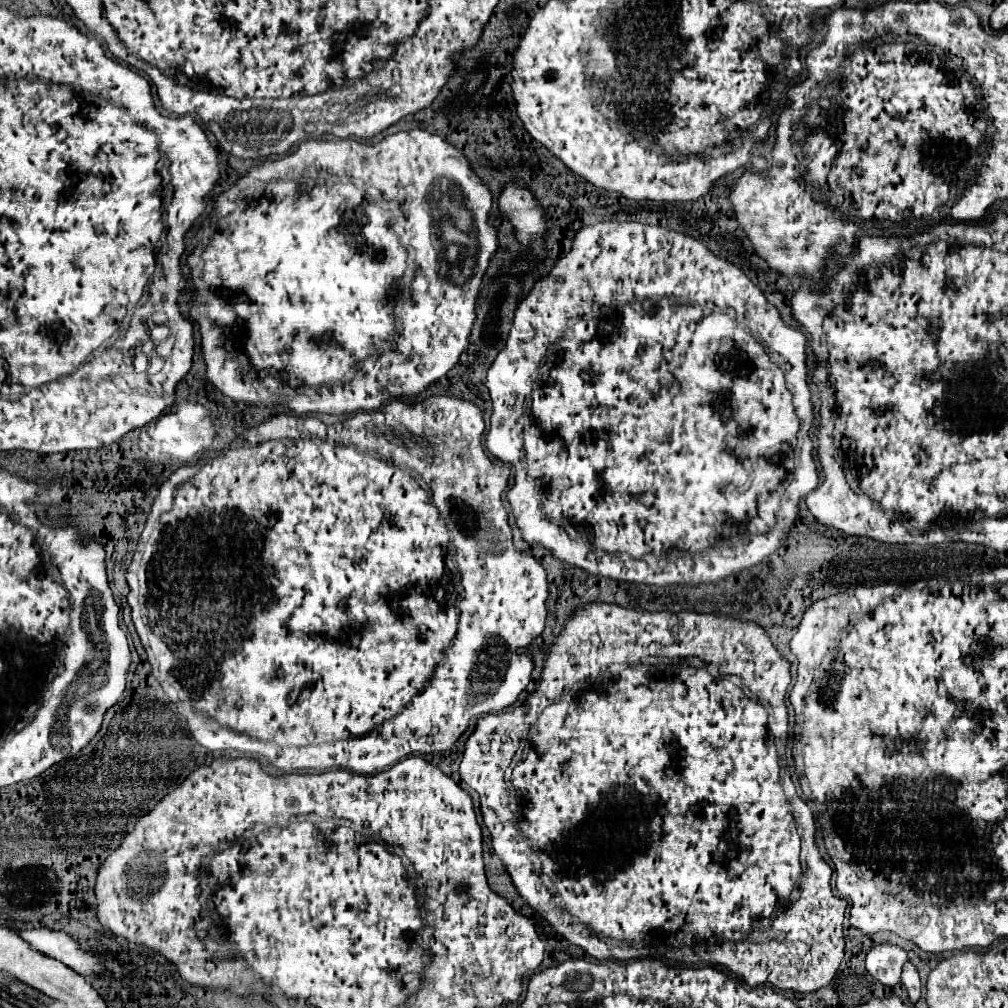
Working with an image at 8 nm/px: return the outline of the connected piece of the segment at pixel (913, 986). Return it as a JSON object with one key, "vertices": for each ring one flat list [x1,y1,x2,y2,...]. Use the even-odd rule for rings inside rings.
{"vertices":[[906,961,906,963,904,963,904,971,902,971,902,985,904,985,906,993,908,993,910,1003,914,1005,914,1003,920,999,920,977,918,977,916,967,914,967,910,961]]}

